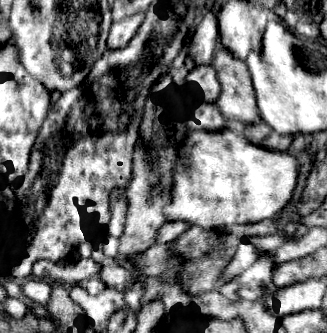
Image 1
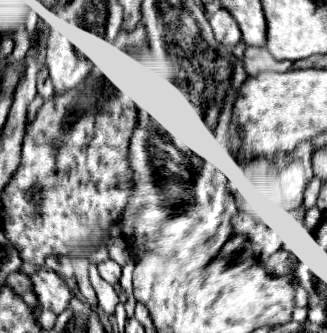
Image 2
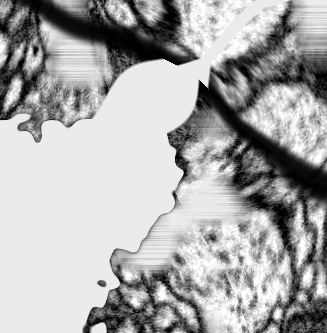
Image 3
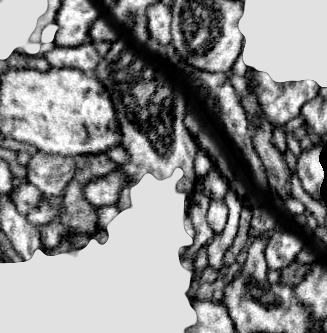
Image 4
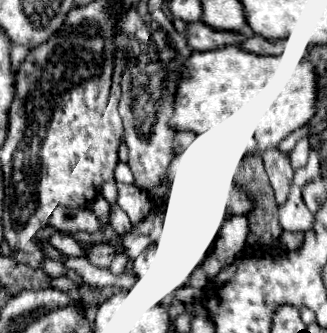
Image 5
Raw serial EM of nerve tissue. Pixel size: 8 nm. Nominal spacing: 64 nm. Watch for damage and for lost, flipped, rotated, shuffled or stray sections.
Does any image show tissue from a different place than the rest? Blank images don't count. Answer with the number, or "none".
none

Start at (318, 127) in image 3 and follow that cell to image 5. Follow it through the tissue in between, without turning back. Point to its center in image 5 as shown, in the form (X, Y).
(232, 95)

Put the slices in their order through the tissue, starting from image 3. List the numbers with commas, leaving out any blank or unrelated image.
3, 2, 4, 5, 1

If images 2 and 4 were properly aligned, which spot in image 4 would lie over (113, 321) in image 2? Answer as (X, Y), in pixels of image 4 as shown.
(211, 269)

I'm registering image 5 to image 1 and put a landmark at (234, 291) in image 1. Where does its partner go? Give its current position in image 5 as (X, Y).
(287, 235)

